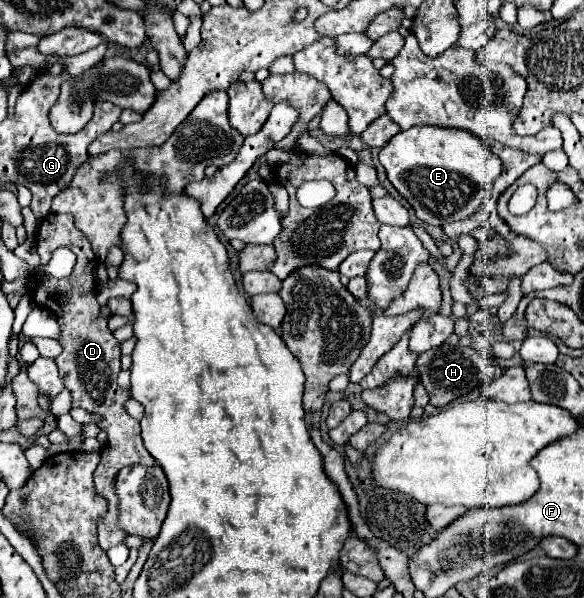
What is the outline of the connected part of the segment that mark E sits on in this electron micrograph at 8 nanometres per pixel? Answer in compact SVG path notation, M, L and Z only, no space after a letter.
M416 126L416 128L402 130L396 136L392 136L392 140L388 140L388 144L378 154L378 160L384 166L392 186L410 202L416 216L422 222L432 224L432 226L442 226L446 220L468 218L472 212L476 212L476 208L480 208L484 200L484 188L502 174L500 158L492 154L482 144L482 140L458 128Z

